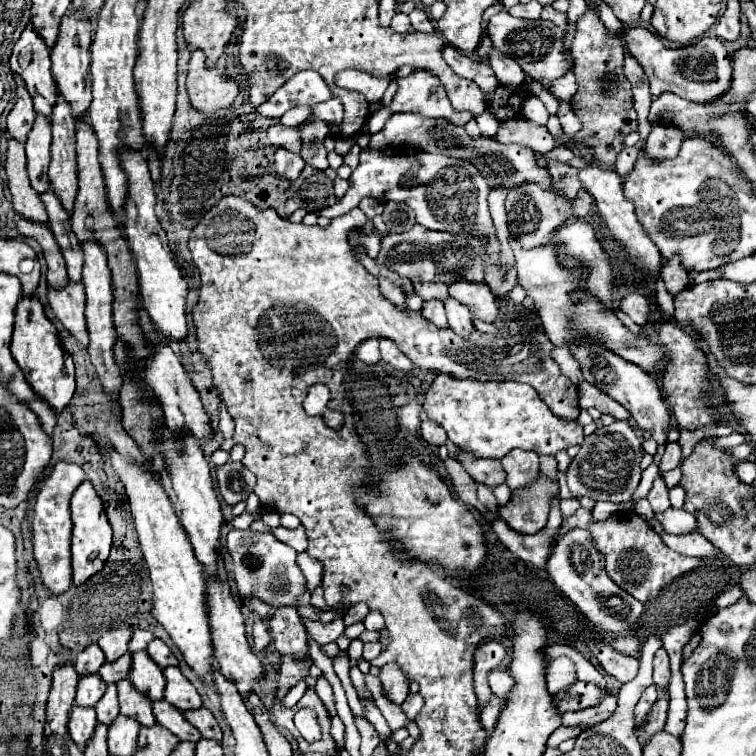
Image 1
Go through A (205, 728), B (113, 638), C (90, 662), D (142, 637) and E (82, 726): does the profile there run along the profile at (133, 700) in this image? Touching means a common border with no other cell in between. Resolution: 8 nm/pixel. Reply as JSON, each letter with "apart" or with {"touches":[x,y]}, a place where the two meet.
{"A":"apart","B":"apart","C":"apart","D":"apart","E":"apart"}

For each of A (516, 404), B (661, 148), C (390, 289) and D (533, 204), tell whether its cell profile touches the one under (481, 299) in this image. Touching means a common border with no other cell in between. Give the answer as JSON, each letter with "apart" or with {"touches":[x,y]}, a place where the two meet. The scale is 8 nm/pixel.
{"A":"apart","B":"apart","C":"apart","D":"apart"}

